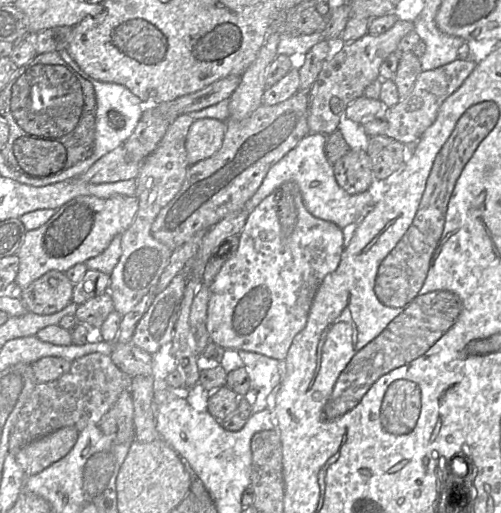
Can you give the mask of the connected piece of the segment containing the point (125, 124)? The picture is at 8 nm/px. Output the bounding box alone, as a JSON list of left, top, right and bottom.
[47,50,146,185]

